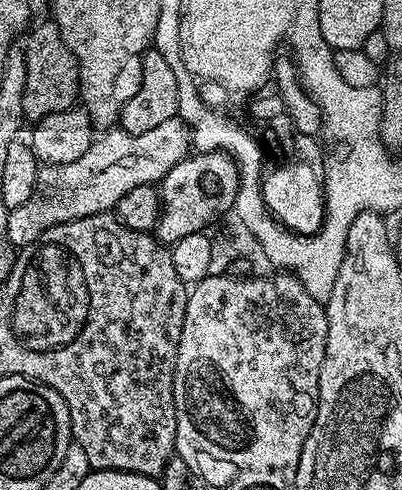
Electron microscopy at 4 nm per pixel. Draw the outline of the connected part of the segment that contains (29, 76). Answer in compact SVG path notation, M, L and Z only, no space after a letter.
M51 20L36 24L27 31L28 43L22 46L26 60L26 92L22 96L22 108L28 120L73 109L80 93L80 65L66 40L62 40L62 32Z

